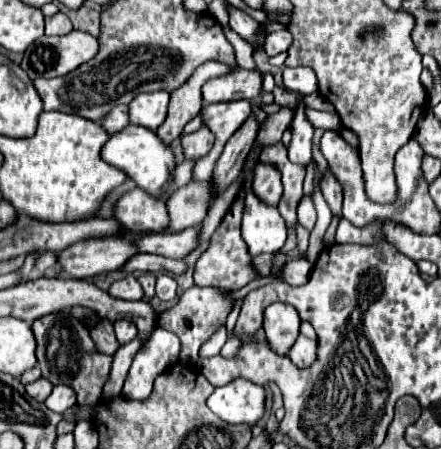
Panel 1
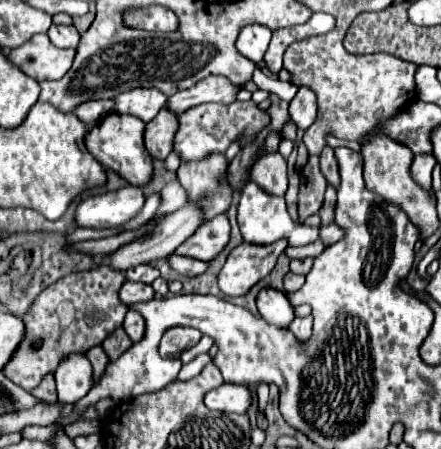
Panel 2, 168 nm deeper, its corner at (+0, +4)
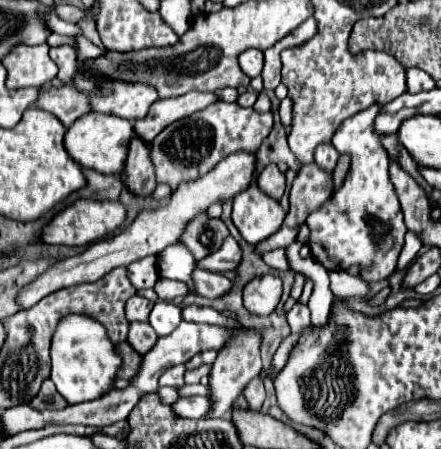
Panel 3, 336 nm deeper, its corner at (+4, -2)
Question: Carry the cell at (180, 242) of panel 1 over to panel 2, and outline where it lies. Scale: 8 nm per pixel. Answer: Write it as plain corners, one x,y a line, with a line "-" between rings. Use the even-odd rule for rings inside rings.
214,217
214,221
206,221
206,225
200,225
196,233
192,233
178,249
178,255
194,257
200,261
210,261
214,259
224,245
230,239
230,223
228,217

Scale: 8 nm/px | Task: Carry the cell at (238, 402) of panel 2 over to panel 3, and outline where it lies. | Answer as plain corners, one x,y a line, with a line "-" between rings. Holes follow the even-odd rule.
180,397
172,403
174,415
182,419
202,419
210,409
210,399
206,397

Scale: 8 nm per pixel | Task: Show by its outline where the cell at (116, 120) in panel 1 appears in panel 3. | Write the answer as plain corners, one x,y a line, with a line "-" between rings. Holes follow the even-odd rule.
50,83
40,87
36,107
56,115
64,127
70,127
78,117
90,111
88,97
76,91
72,85
50,87

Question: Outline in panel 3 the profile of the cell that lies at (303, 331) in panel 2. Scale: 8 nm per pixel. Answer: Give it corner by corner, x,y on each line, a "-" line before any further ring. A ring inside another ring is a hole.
296,303
286,317
288,317
288,323
290,323
292,333
298,333
300,329
304,329
304,327
310,325
310,309
308,309
308,305

